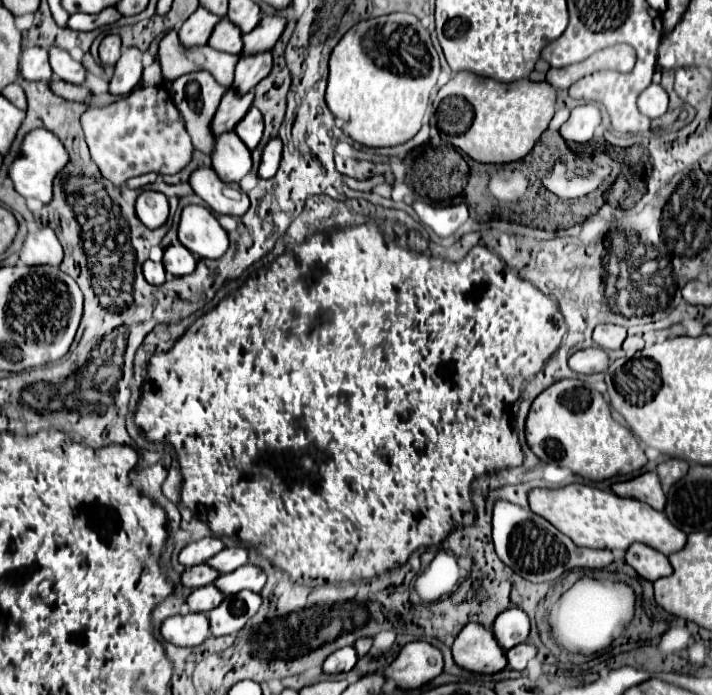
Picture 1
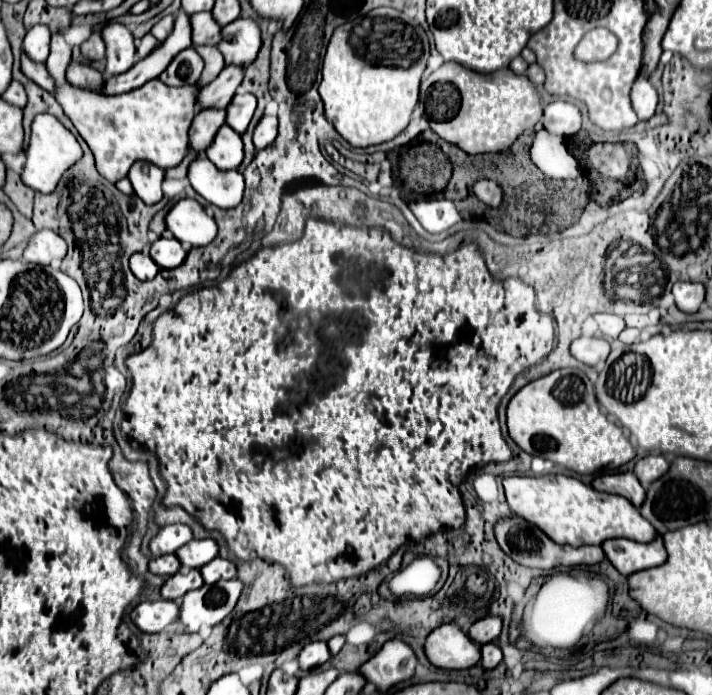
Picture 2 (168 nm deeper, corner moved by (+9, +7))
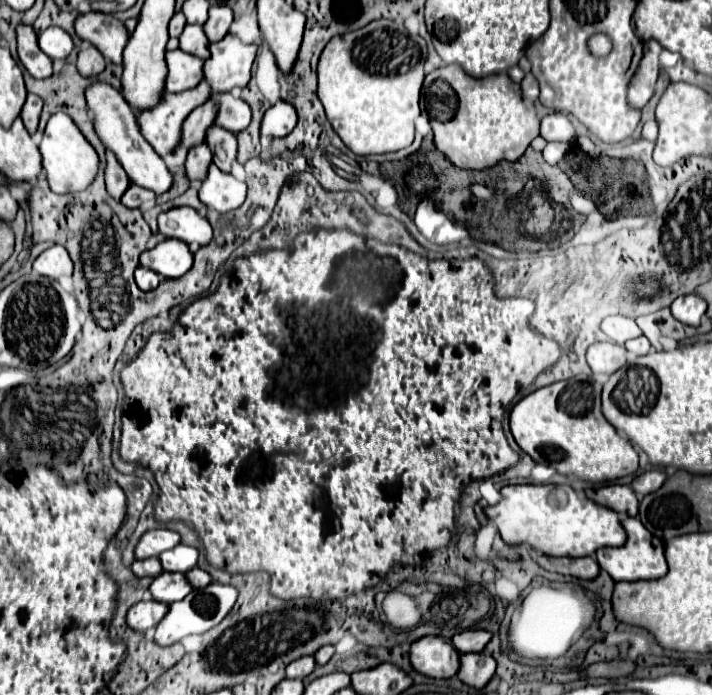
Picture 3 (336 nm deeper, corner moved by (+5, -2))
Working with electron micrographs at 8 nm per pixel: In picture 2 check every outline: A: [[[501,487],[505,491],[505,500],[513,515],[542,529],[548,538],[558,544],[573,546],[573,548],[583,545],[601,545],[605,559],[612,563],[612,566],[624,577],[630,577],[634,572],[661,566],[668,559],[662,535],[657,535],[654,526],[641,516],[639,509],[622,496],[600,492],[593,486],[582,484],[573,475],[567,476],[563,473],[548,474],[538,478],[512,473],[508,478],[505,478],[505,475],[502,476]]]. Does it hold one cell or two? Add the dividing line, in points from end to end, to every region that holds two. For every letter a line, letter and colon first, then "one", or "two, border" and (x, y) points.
A: two, border (657, 536), (650, 541), (644, 542), (625, 537), (611, 537), (604, 540), (601, 544)

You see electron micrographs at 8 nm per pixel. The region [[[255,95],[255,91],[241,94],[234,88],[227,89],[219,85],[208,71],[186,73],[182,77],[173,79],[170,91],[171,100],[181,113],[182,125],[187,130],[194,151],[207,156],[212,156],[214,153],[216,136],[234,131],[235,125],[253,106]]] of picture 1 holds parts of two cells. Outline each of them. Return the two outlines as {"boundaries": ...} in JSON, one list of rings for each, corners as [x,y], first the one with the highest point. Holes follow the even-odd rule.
{"boundaries":[[[[208,71],[186,73],[182,77],[173,79],[170,91],[171,100],[175,107],[179,109],[179,113],[181,113],[182,125],[187,130],[191,144],[194,146],[194,151],[207,156],[212,156],[214,153],[216,135],[213,133],[211,124],[226,91],[227,88],[219,85],[218,81]]],[[[234,88],[227,89],[220,101],[211,124],[213,133],[219,136],[228,131],[234,131],[235,125],[245,117],[254,104],[256,92],[239,93]]]]}

